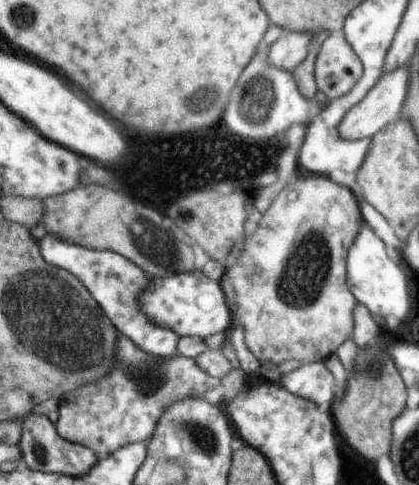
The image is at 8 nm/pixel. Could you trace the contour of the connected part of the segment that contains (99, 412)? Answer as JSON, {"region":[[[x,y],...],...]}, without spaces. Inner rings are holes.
{"region":[[[122,333],[118,336],[116,354],[118,362],[114,364],[114,370],[96,382],[96,386],[85,386],[58,402],[58,434],[68,442],[91,448],[99,459],[126,445],[150,440],[168,408],[188,397],[204,398],[205,392],[222,382],[208,376],[196,359],[180,355],[162,360],[144,352]]]}

